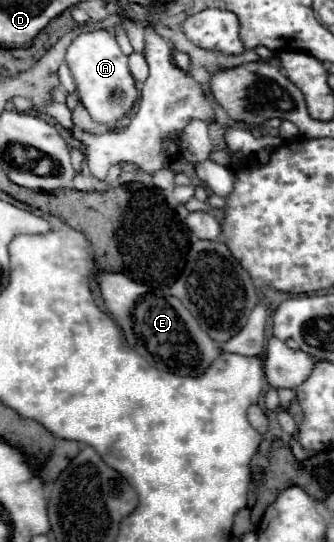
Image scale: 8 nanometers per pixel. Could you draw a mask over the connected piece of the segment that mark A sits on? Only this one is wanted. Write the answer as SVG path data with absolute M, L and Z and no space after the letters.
M106 29L80 33L66 49L66 63L76 79L80 101L86 105L86 109L96 121L120 121L128 113L128 109L136 101L136 87L134 77L128 69L128 57L120 51L114 33Z

